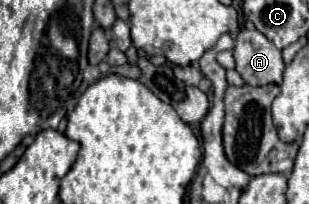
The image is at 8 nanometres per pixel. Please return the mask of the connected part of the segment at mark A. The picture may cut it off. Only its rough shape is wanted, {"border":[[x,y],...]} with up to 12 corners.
{"border":[[243,28],[235,70],[249,86],[279,84],[285,64],[261,32]]}

